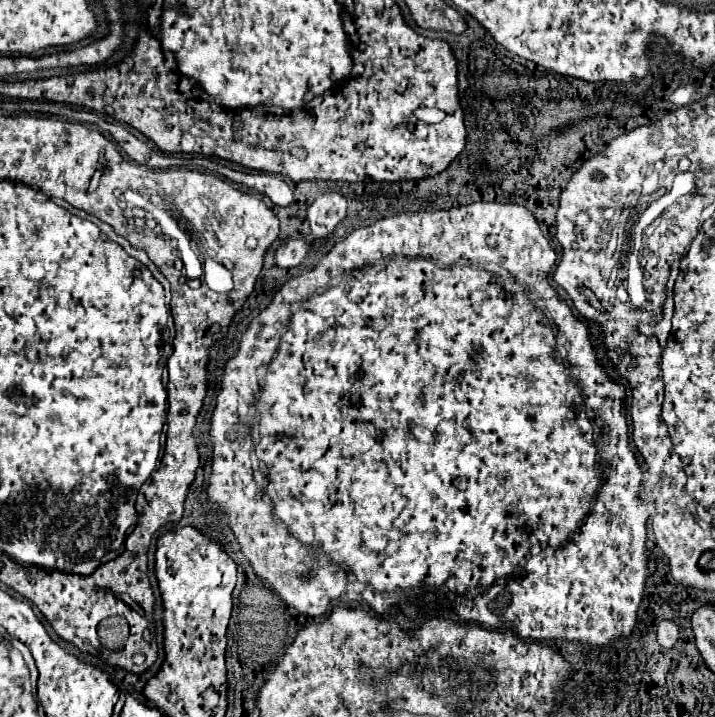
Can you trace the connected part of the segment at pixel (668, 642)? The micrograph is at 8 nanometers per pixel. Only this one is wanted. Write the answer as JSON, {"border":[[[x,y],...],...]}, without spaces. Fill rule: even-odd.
{"border":[[[665,619],[665,621],[659,623],[659,629],[657,629],[657,641],[659,641],[665,649],[671,649],[671,647],[675,645],[677,637],[679,637],[679,629],[677,629],[677,625],[675,625],[673,621]]]}

